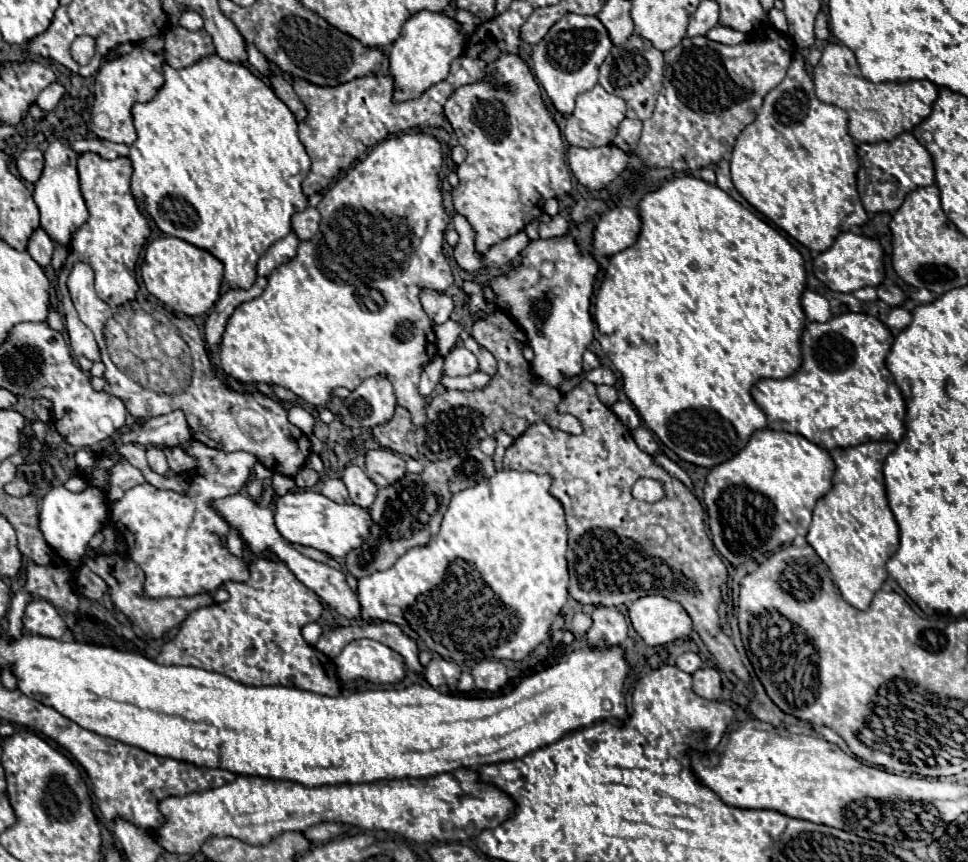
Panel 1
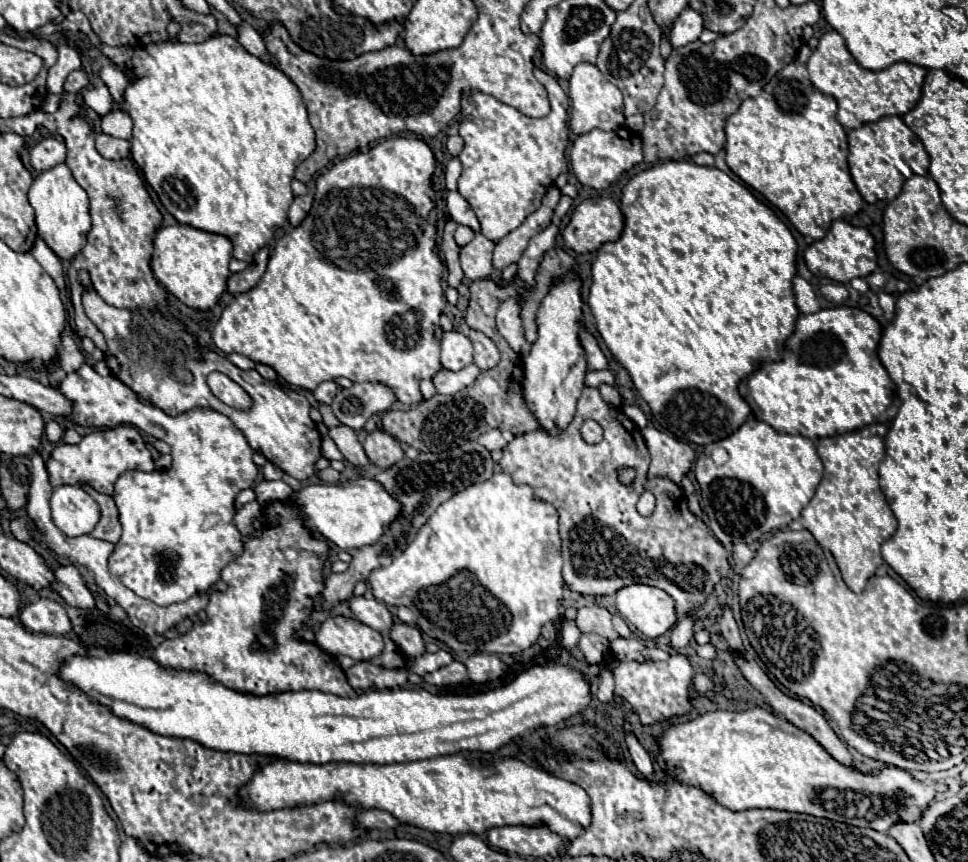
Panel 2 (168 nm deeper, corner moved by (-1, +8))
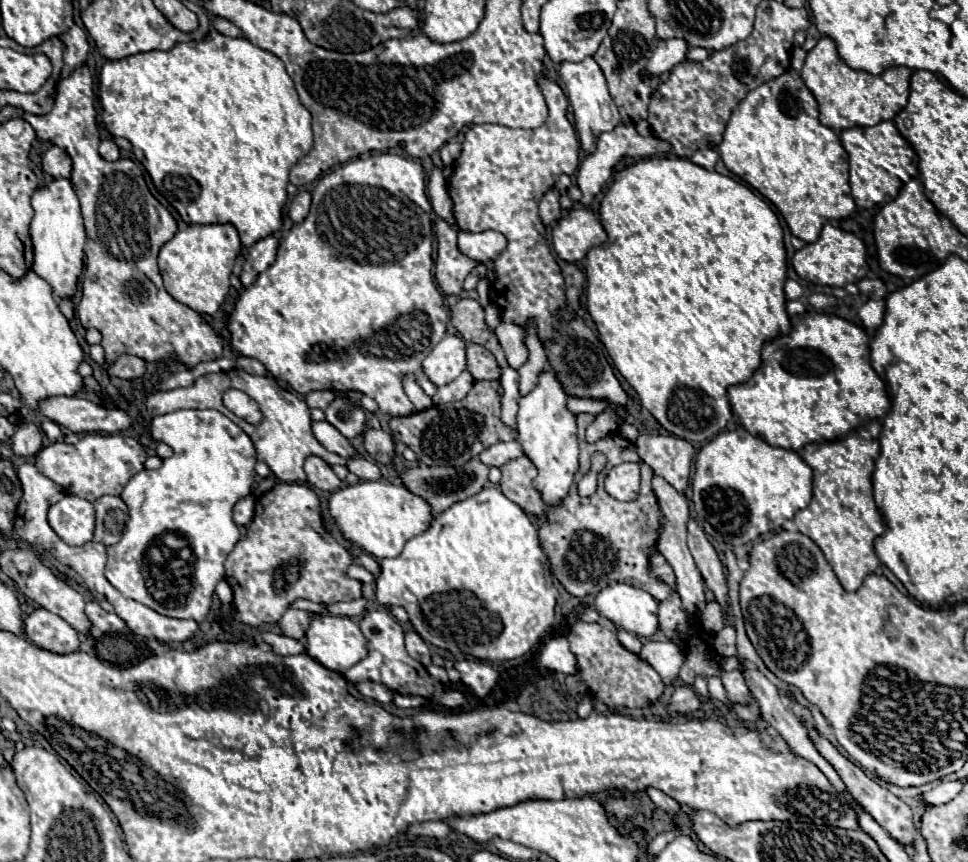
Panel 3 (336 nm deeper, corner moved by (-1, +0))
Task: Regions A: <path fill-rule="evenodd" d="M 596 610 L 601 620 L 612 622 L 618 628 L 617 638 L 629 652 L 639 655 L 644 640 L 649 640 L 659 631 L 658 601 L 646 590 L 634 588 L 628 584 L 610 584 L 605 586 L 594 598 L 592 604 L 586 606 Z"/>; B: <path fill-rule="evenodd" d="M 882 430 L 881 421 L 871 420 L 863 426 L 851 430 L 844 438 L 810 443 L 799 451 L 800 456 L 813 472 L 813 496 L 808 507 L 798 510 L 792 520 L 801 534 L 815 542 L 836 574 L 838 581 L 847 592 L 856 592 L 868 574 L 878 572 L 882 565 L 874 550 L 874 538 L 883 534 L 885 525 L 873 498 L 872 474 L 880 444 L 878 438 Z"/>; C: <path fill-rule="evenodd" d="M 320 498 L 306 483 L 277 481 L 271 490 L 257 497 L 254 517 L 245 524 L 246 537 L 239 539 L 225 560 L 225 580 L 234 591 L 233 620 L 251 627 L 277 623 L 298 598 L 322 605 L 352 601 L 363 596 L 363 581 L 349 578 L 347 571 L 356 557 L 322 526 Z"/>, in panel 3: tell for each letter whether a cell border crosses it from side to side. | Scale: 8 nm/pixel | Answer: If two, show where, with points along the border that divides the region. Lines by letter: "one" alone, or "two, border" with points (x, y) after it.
A: two, border (618, 629), (622, 627), (627, 631), (635, 633), (643, 640)
B: one
C: one

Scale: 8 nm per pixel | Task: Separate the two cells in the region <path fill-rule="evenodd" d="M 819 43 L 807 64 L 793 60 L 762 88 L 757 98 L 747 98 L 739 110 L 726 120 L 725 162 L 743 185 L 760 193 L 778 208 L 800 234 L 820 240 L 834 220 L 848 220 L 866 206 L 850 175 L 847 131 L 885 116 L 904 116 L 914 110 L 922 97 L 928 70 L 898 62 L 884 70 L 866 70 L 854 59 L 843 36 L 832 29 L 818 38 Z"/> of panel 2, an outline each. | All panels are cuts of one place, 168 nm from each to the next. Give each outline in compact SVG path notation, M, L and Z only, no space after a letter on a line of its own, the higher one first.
M832 29L818 38L819 43L807 61L809 80L822 94L832 96L838 104L838 122L850 131L885 116L904 116L914 110L922 97L928 70L922 66L898 62L884 70L866 70L854 59L843 36Z
M793 60L762 88L760 96L744 100L725 125L725 162L728 168L743 185L760 193L778 208L788 219L788 224L815 241L826 236L834 220L848 220L866 206L850 175L847 129L838 122L837 112L835 98L817 90L809 80L806 65Z

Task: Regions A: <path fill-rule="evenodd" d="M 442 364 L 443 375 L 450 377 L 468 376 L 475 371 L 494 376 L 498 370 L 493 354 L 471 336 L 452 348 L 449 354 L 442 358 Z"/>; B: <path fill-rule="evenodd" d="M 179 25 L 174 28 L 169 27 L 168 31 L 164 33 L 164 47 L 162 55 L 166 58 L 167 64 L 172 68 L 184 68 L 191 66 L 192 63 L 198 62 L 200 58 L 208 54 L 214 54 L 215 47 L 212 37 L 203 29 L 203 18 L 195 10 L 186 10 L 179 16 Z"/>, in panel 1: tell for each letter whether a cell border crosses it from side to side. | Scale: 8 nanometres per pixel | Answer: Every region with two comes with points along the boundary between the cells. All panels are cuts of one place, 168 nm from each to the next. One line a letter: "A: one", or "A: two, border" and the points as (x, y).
A: two, border (460, 343), (476, 357), (478, 370)
B: two, border (178, 26), (181, 25), (189, 30), (202, 29)

